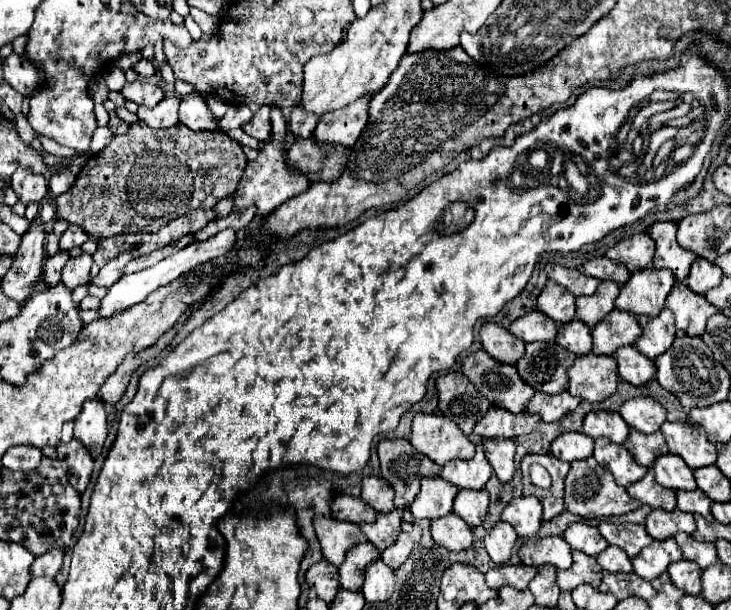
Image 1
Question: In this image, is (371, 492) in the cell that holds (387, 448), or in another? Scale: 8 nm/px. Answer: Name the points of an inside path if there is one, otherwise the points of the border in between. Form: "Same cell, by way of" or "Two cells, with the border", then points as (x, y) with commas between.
Two cells, with the border (381, 475), (382, 478), (385, 478), (390, 483), (390, 486), (392, 486), (392, 488), (394, 489), (395, 507)

